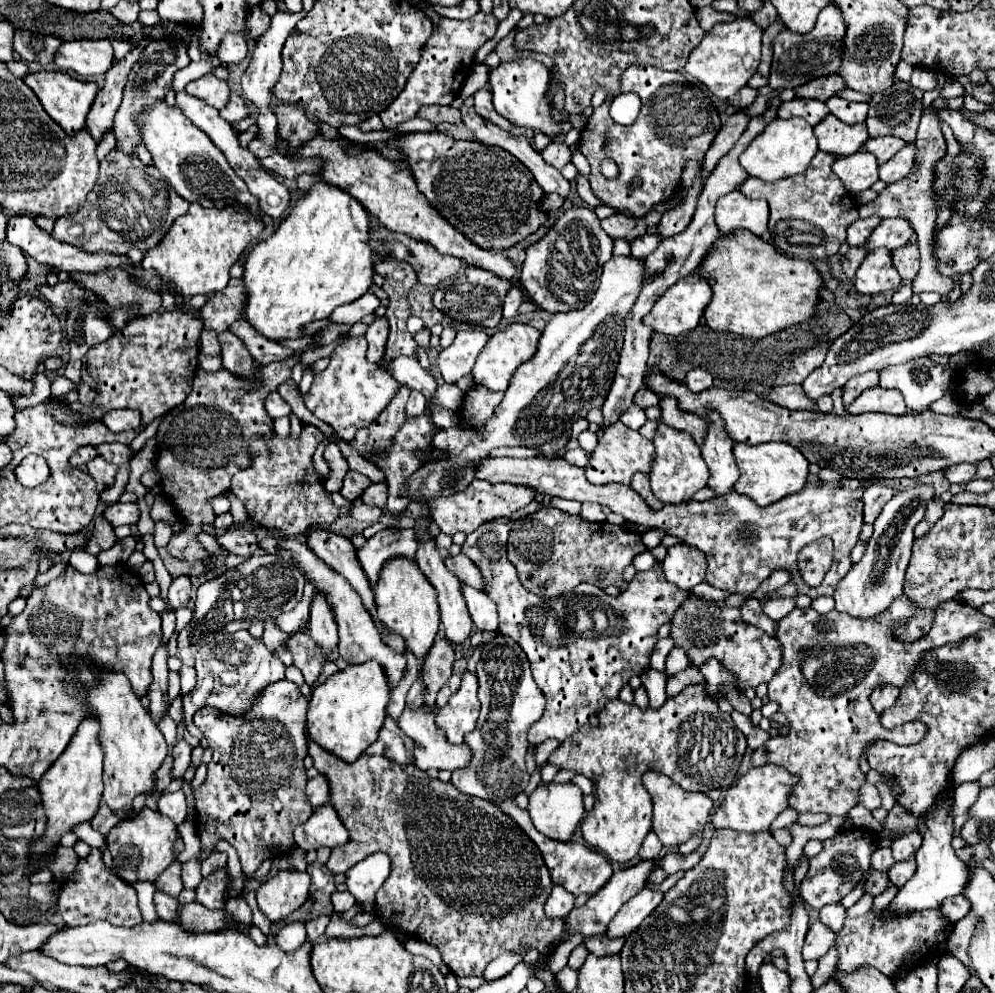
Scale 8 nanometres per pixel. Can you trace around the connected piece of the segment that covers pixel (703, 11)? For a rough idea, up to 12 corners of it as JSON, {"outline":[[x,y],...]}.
{"outline":[[700,7],[696,11],[698,23],[710,31],[716,23],[728,23],[736,17],[716,9]]}

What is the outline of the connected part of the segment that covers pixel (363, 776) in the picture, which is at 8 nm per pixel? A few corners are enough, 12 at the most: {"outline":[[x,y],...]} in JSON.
{"outline":[[308,737],[388,929],[456,977],[544,951],[538,847],[414,763]]}

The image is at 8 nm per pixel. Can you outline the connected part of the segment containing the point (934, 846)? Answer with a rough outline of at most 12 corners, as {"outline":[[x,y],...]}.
{"outline":[[952,801],[918,819],[918,869],[886,917],[940,909],[972,869],[952,841]]}

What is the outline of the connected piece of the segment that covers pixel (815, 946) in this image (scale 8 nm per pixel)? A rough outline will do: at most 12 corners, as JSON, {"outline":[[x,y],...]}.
{"outline":[[822,921],[806,933],[804,959],[818,961],[834,945],[836,933]]}

